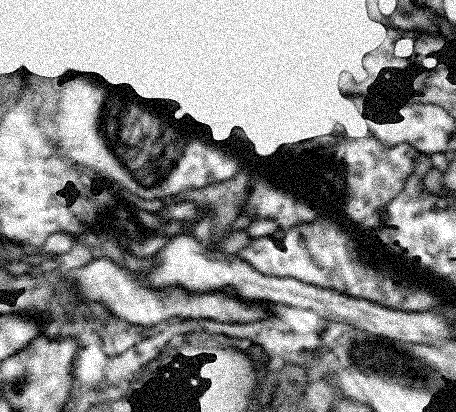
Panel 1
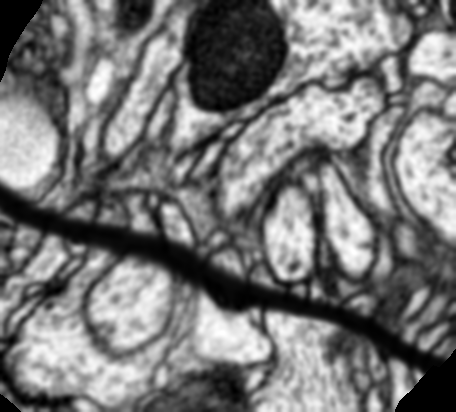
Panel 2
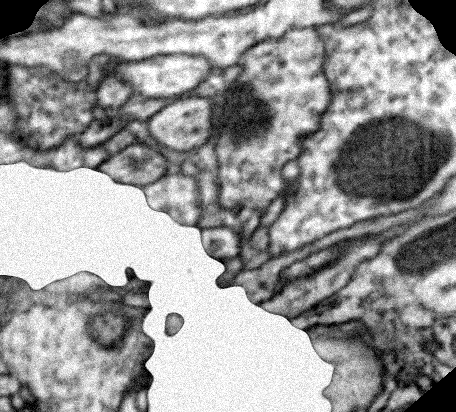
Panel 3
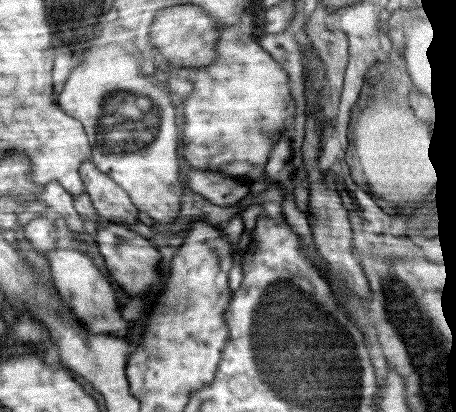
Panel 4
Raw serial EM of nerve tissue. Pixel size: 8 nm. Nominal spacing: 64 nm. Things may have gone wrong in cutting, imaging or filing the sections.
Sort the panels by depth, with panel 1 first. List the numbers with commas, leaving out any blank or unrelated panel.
1, 3, 4, 2

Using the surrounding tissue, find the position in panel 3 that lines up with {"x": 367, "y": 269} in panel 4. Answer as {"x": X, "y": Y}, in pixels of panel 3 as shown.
{"x": 383, "y": 257}

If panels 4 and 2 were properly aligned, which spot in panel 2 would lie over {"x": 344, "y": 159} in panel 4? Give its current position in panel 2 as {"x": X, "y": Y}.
{"x": 59, "y": 184}

